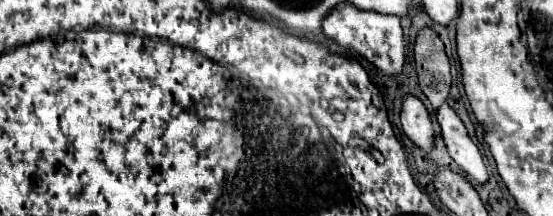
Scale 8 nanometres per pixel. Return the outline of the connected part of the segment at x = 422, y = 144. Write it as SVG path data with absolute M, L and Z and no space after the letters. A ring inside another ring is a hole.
M406 94L400 112L404 134L424 152L434 148L434 128L428 116L426 106L414 94Z

